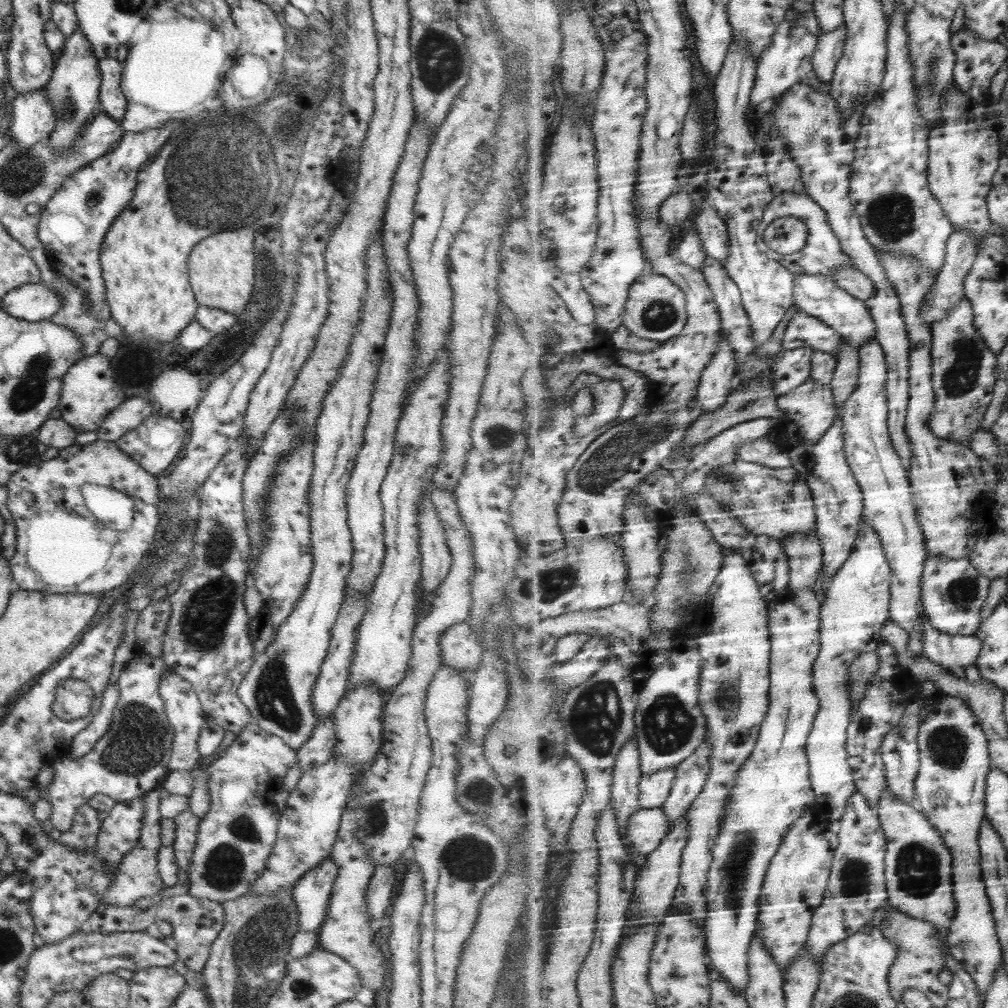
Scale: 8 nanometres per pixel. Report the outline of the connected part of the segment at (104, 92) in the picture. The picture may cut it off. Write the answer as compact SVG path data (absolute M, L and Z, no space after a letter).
M114 58L99 60L101 72L100 103L104 114L119 122L124 117L128 101L121 89L123 64Z

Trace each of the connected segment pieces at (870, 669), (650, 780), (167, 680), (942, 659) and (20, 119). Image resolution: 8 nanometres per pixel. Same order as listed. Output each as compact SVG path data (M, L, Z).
M878 649L860 655L856 660L854 668L851 670L852 696L855 702L860 702L868 694L868 688L873 679L880 673L882 659Z
M676 767L666 768L653 775L645 775L640 784L642 808L653 809L664 806L664 802L672 794L676 778L678 778Z
M174 672L167 673L162 677L159 691L165 704L164 713L172 726L172 750L170 750L168 769L169 771L180 770L180 772L195 769L202 760L198 750L198 735L200 735L200 729L206 724L208 717L204 714L191 683Z
M925 608L923 618L926 655L944 665L954 676L964 678L966 667L977 665L983 651L983 640L977 634L950 634L934 627Z
M44 88L36 89L32 93L18 93L16 99L12 102L13 118L11 122L6 122L7 138L14 139L20 147L32 147L38 141L46 139L56 126L56 115L52 111L50 99L46 95Z

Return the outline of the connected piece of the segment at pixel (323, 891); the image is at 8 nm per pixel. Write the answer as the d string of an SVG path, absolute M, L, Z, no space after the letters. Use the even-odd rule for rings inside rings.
M330 854L293 885L293 900L300 912L299 931L314 932L322 926L337 877L338 866Z

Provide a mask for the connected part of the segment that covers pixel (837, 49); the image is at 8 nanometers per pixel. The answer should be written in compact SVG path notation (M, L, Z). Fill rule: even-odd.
M848 22L838 29L824 33L815 55L815 74L822 82L833 82L840 60L843 59L848 40Z

